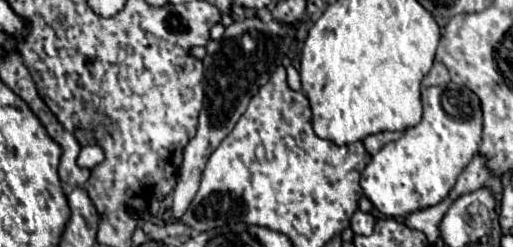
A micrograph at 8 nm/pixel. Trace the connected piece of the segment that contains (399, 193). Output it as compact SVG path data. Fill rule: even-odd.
M449 82L445 86L423 88L421 96L423 96L423 120L417 126L407 128L399 140L385 144L371 158L371 162L365 166L361 174L361 188L365 196L385 216L393 216L393 218L407 216L415 210L423 210L439 204L443 198L447 198L449 190L457 182L457 176L465 170L465 166L475 156L481 144L481 124L483 124L481 106L479 106L479 98L469 88Z

